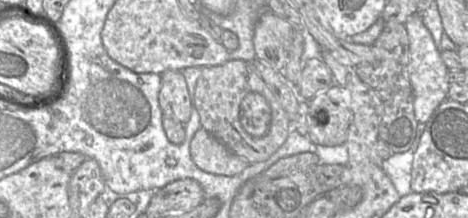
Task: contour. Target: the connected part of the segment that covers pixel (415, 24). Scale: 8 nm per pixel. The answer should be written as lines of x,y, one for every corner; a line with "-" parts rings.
410,16
406,23
409,38
408,74
413,90
414,116
418,123
426,123
436,108
448,98
449,82
447,71
441,59
440,52
435,46
433,37
423,23
422,17

